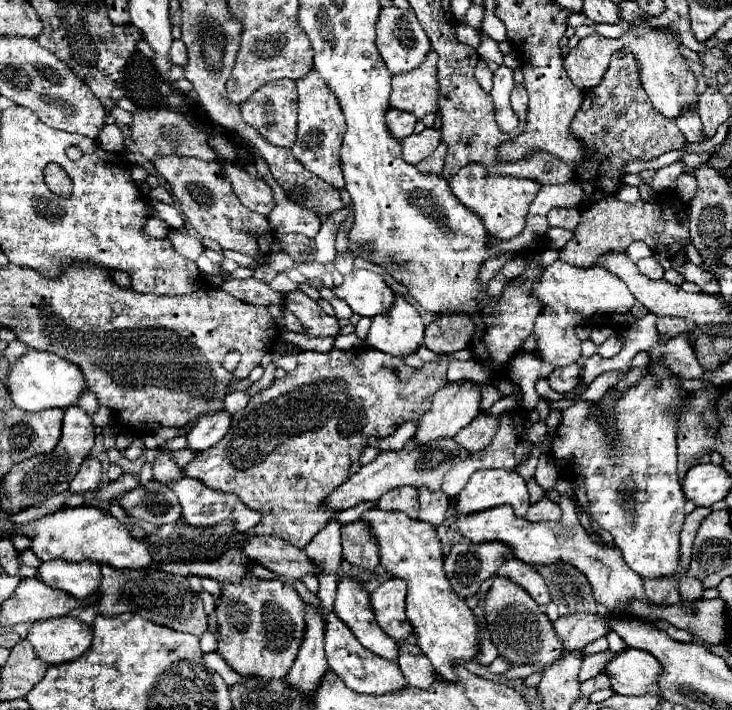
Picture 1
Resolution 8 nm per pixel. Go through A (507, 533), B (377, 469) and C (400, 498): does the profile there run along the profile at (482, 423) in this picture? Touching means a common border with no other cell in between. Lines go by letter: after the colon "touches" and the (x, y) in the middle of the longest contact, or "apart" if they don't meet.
A: apart
B: touches (461, 446)
C: apart

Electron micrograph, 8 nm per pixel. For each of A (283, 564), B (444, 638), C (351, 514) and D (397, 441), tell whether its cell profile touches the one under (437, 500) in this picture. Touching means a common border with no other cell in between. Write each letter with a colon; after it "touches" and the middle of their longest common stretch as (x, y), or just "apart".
A: apart
B: touches (427, 522)
C: apart
D: apart

